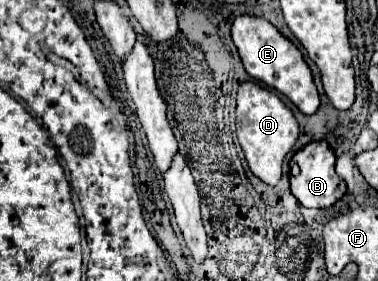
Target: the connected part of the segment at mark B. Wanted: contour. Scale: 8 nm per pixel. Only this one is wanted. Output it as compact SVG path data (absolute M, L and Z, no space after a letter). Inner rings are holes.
M310 142L302 146L294 154L294 164L300 168L298 176L290 176L290 190L298 198L298 202L306 208L328 208L336 200L340 200L346 194L346 182L336 174L334 170L334 150L328 146L328 142Z

